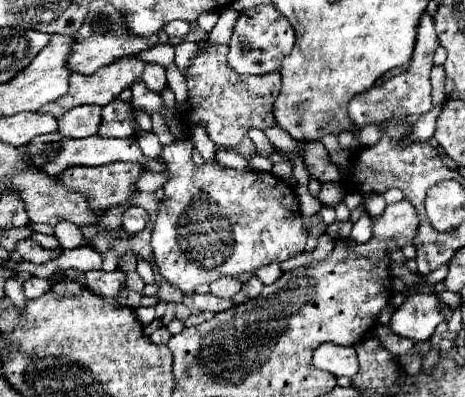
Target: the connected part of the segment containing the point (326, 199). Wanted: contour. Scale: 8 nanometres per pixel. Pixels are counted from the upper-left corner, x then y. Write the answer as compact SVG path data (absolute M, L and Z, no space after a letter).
M334 182L322 184L322 190L320 190L320 194L318 194L318 200L320 200L324 206L336 206L342 198L344 198L344 190L342 190L338 184L334 184Z

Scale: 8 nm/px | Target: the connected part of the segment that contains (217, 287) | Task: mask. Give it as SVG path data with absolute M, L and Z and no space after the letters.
M218 278L216 282L210 284L210 290L218 298L232 298L236 292L240 292L242 282L236 278Z

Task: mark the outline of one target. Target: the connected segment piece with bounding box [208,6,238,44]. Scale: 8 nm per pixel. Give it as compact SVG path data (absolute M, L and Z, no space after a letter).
M232 6L224 8L222 14L220 14L220 20L216 22L214 30L208 36L208 44L228 44L228 40L232 36L232 30L234 30L236 18L238 18L238 14Z

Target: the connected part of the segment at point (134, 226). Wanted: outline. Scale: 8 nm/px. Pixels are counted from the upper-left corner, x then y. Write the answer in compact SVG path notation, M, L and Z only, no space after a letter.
M130 206L126 212L124 212L124 218L122 218L122 228L128 230L128 232L142 232L146 228L150 220L150 214L140 208L140 206Z

